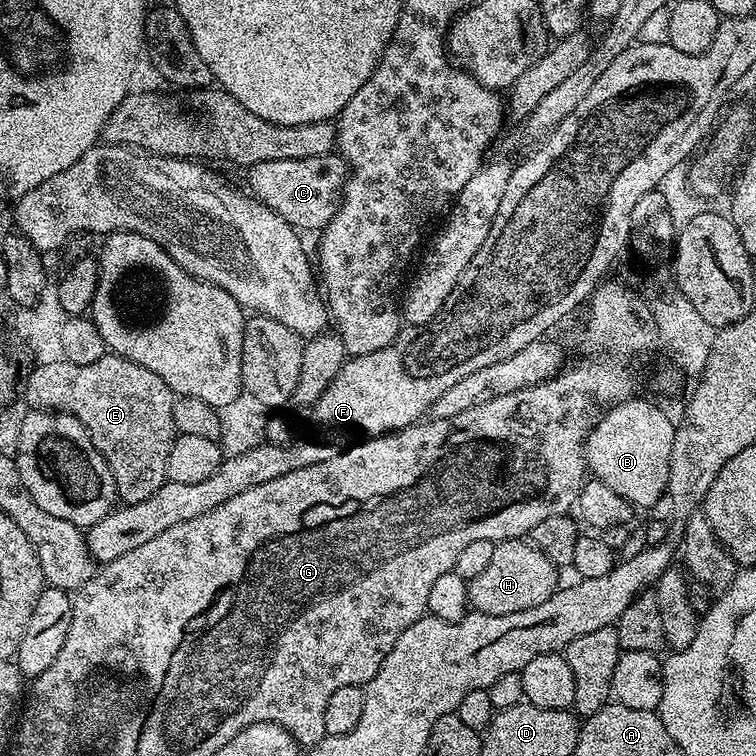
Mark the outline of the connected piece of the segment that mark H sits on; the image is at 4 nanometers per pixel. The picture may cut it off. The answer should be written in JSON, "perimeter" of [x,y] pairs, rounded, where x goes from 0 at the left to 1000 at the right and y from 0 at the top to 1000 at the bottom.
{"perimeter":[[[697,713],[663,714],[656,720],[653,733],[643,754],[632,759],[632,765],[618,769],[619,798],[626,806],[638,812],[663,815],[694,810],[706,802],[717,802],[717,796],[726,794],[735,784],[737,747],[722,738]]]}

